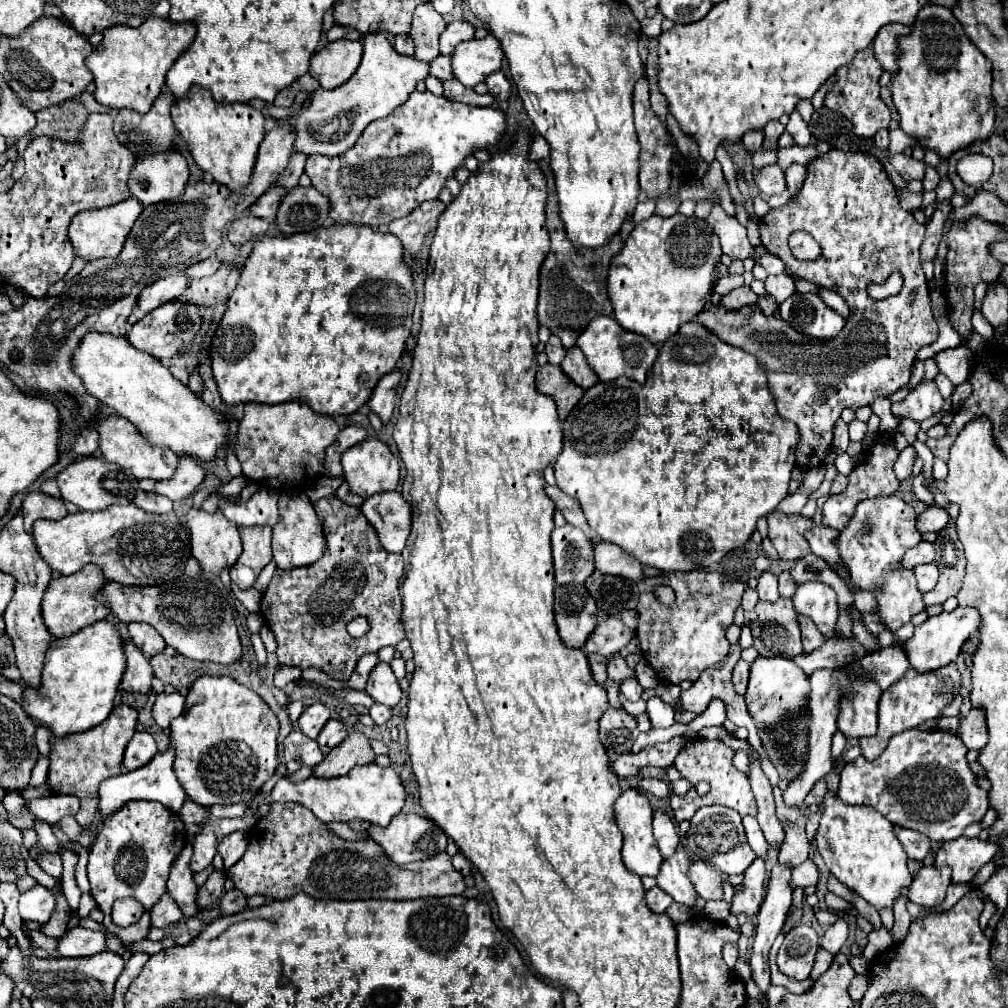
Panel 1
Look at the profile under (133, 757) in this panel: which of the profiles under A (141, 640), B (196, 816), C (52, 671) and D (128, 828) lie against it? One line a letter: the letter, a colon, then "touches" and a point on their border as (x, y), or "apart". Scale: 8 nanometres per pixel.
A: apart
B: apart
C: apart
D: apart

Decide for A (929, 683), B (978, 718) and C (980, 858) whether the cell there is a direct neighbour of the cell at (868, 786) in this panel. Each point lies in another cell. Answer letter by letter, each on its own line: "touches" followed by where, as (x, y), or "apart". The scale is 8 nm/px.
A: touches (887, 744)
B: touches (962, 741)
C: touches (952, 838)

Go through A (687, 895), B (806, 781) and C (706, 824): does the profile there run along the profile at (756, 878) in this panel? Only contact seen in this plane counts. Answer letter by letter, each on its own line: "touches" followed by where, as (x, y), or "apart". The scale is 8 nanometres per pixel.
A: apart
B: apart
C: touches (749, 865)

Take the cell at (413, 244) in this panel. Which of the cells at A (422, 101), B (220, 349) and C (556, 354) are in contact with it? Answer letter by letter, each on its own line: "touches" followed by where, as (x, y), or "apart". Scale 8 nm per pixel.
A: touches (413, 210)
B: touches (400, 241)
C: apart

